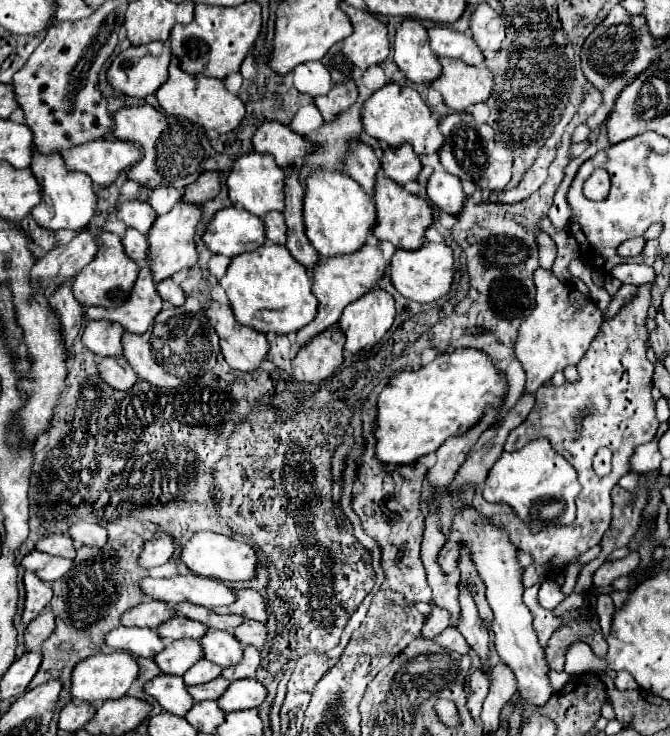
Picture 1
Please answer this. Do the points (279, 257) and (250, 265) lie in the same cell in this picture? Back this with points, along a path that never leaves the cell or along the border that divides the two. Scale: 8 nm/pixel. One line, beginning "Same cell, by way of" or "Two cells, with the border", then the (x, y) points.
Same cell, by way of (275, 264), (257, 261)

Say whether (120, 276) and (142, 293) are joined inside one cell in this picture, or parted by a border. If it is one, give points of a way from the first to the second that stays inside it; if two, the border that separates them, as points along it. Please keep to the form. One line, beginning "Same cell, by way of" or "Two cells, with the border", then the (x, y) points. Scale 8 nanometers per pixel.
Two cells, with the border (85, 308), (94, 306), (109, 309), (122, 306), (129, 299), (133, 291), (140, 267)

